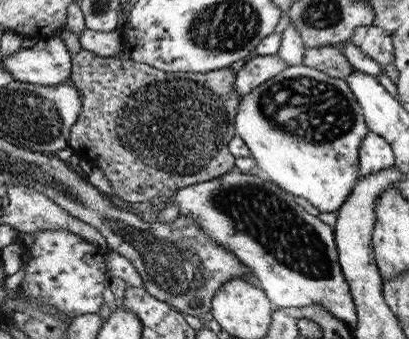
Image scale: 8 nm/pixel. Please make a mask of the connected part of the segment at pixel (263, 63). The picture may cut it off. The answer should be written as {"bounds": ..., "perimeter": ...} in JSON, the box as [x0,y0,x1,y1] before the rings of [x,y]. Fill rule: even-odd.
{"bounds":[235,54,287,99],"perimeter":[[[273,54],[271,56],[259,56],[246,60],[243,67],[235,73],[235,92],[239,99],[247,96],[247,93],[255,90],[263,82],[277,76],[279,72],[287,69],[287,64]]]}

